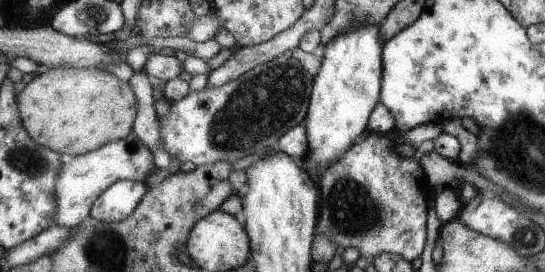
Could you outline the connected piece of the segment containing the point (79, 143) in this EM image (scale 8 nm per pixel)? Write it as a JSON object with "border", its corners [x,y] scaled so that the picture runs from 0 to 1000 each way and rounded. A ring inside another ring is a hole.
{"border":[[[86,250],[83,268],[59,279],[59,298],[44,313],[31,368],[48,489],[70,533],[103,555],[114,581],[161,563],[183,533],[235,500],[244,471],[246,426],[251,423],[251,360],[235,298],[220,298],[183,250]]]}

